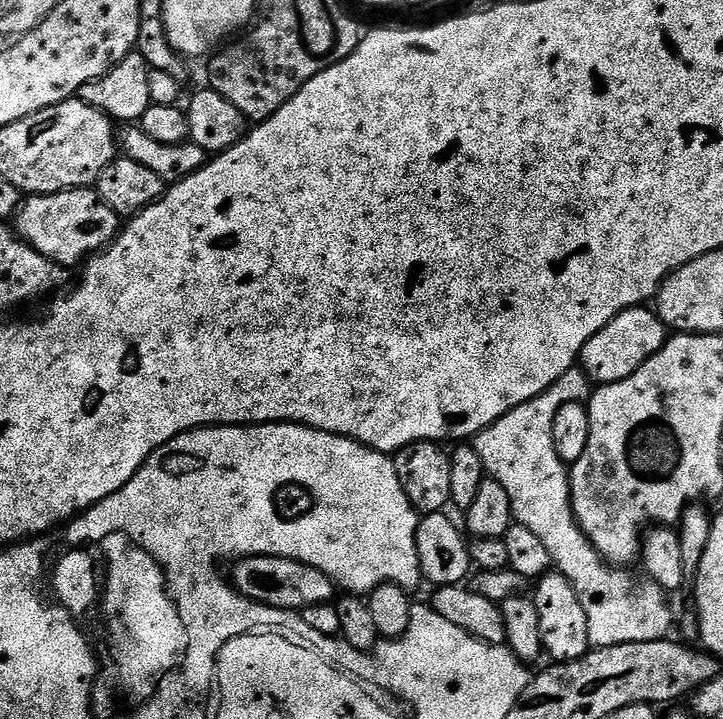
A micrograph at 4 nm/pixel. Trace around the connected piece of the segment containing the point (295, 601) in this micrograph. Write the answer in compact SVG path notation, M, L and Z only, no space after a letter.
M246 556L235 568L234 584L240 595L245 600L255 600L256 603L266 604L269 608L303 610L313 608L315 604L327 604L333 599L332 577L311 568L309 564L300 564L296 560L287 560L281 556Z

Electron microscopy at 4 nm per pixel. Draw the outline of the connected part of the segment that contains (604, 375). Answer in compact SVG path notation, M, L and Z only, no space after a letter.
M648 306L625 308L606 327L598 330L590 342L586 342L580 351L582 368L584 364L593 385L613 384L637 372L655 352L663 348L665 339L666 325L653 309L651 312Z

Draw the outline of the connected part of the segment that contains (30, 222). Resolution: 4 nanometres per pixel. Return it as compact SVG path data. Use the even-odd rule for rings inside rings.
M95 187L67 188L49 196L29 195L14 217L14 232L19 239L46 259L65 266L79 265L103 252L121 231L121 217L102 202Z

